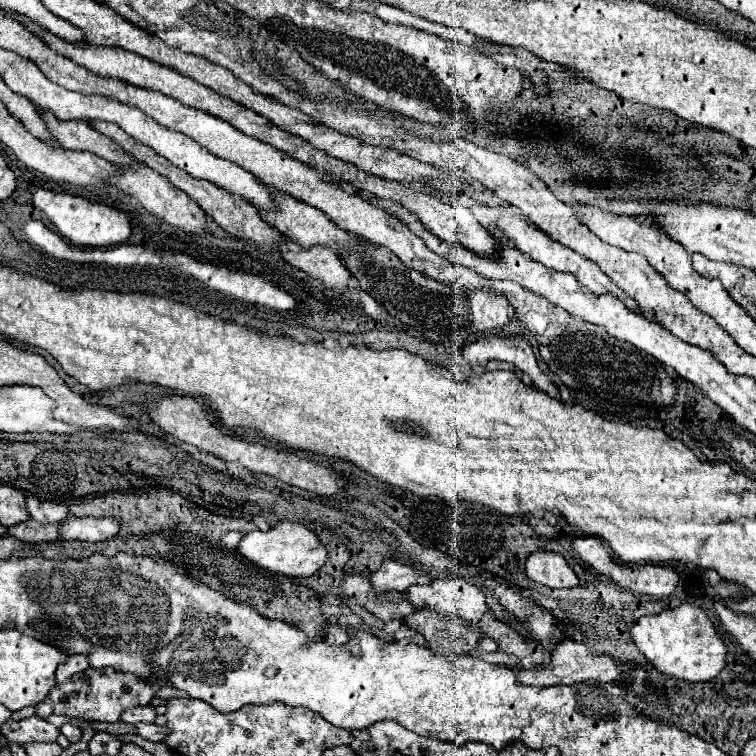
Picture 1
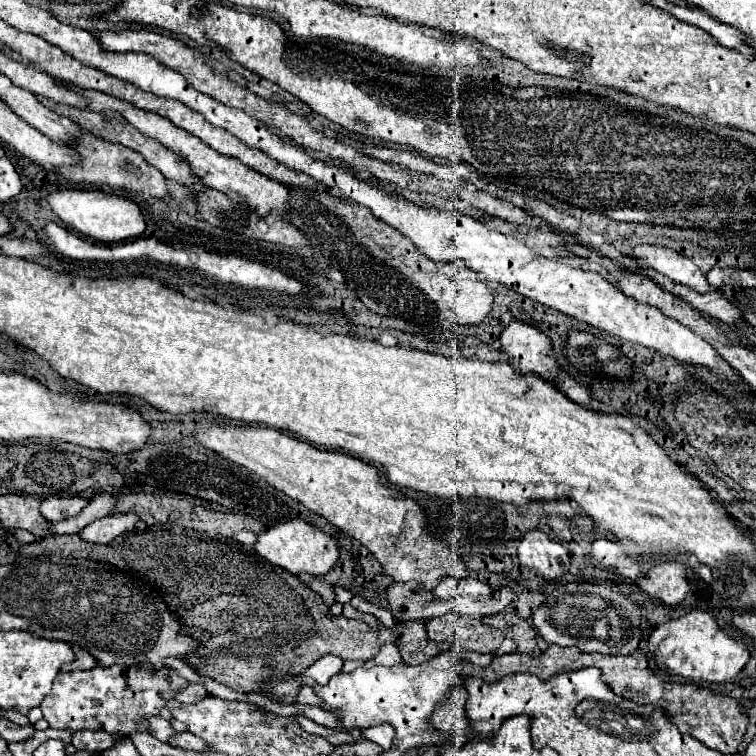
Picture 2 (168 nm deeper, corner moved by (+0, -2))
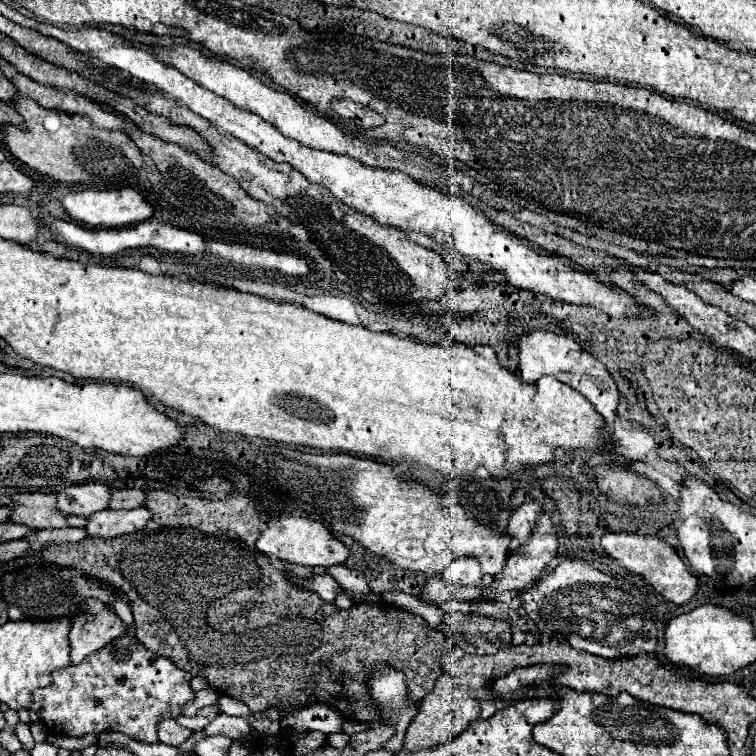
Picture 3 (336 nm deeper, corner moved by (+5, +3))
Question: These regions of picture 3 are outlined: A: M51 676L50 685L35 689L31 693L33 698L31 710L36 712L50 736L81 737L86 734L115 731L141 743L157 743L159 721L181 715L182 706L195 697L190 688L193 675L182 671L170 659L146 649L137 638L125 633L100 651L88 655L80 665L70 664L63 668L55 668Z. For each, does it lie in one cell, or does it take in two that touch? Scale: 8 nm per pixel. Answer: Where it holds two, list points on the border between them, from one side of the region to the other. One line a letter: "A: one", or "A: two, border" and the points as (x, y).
A: one

